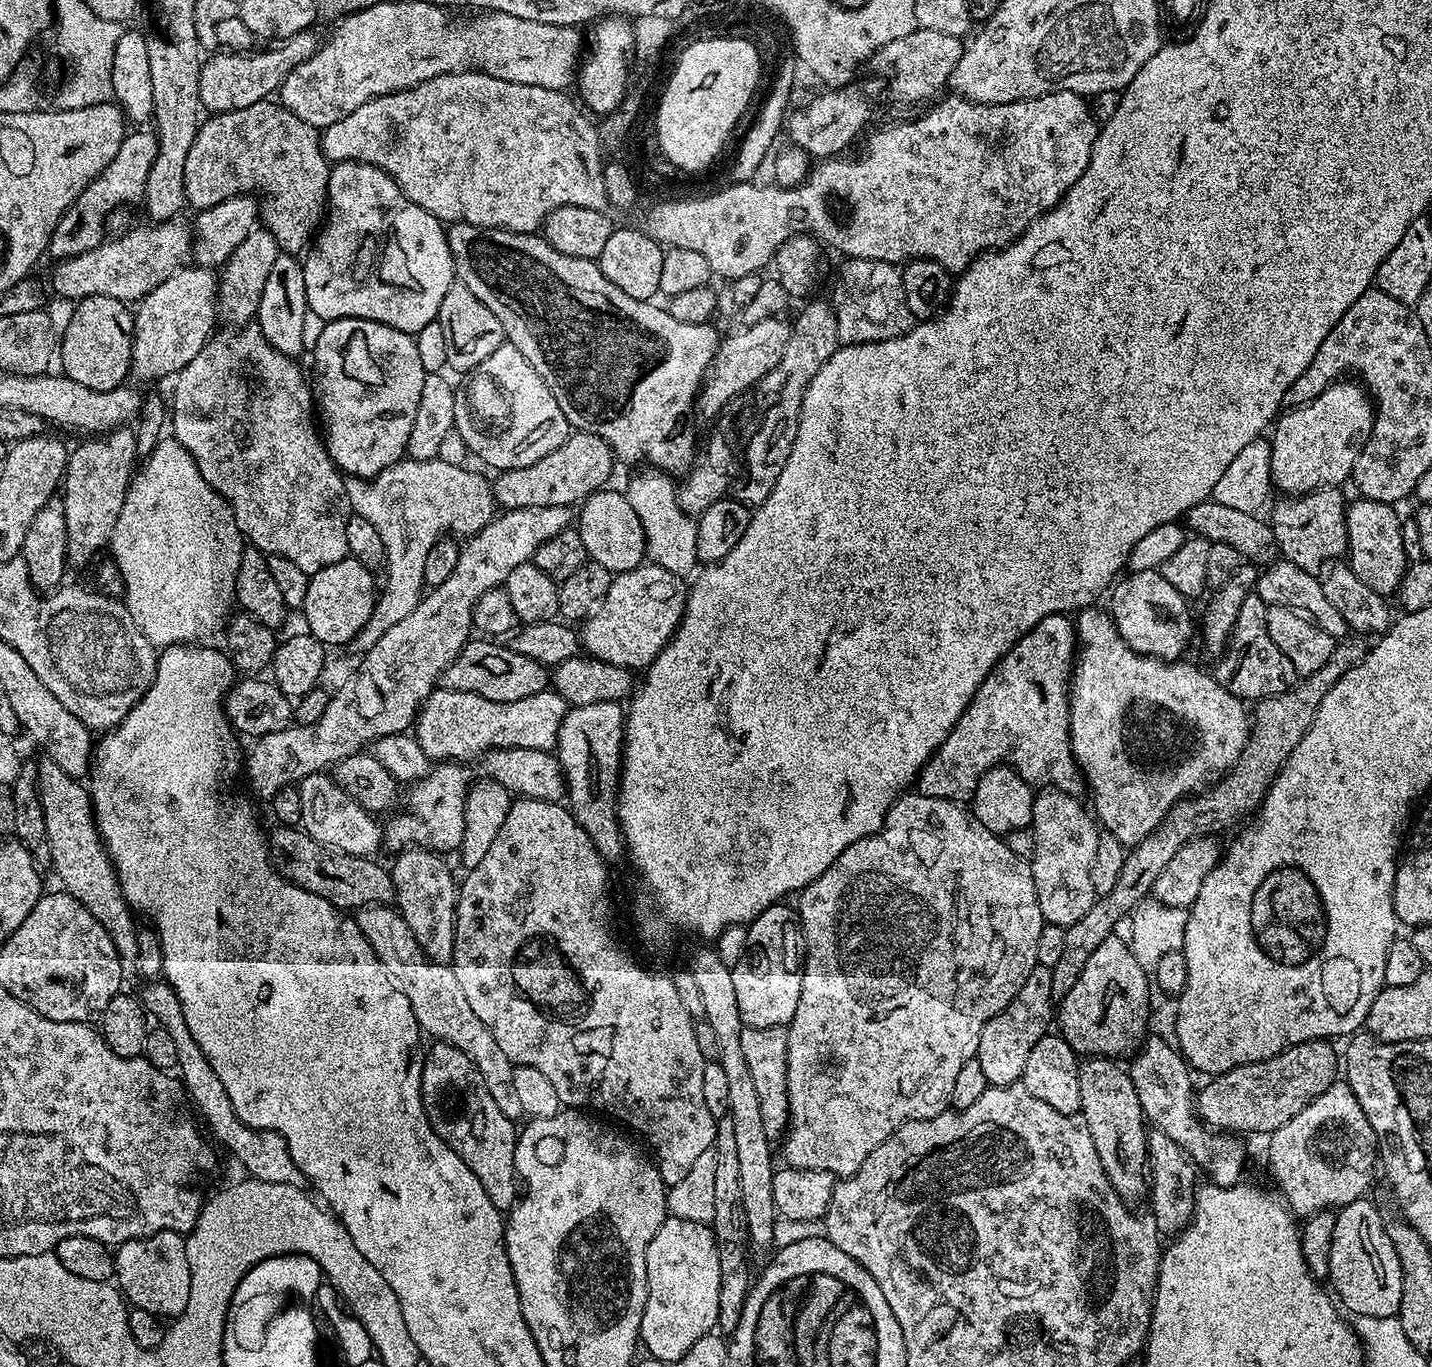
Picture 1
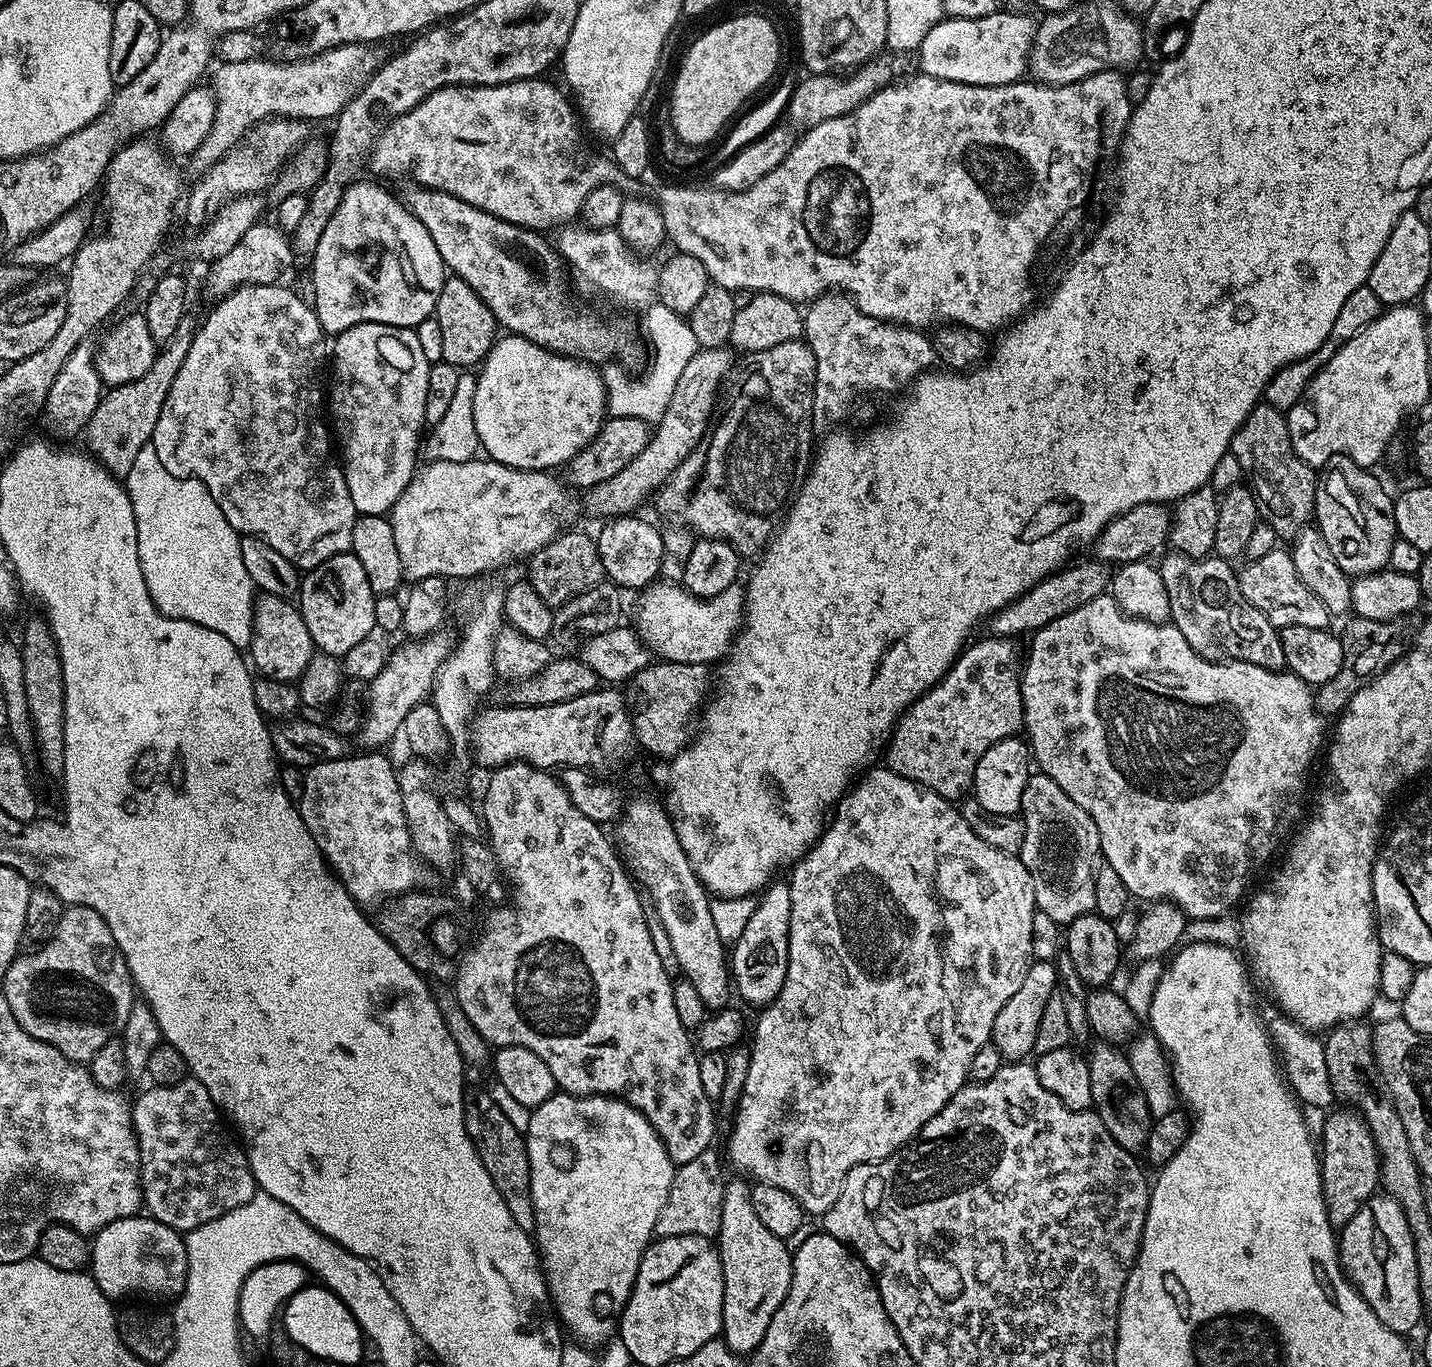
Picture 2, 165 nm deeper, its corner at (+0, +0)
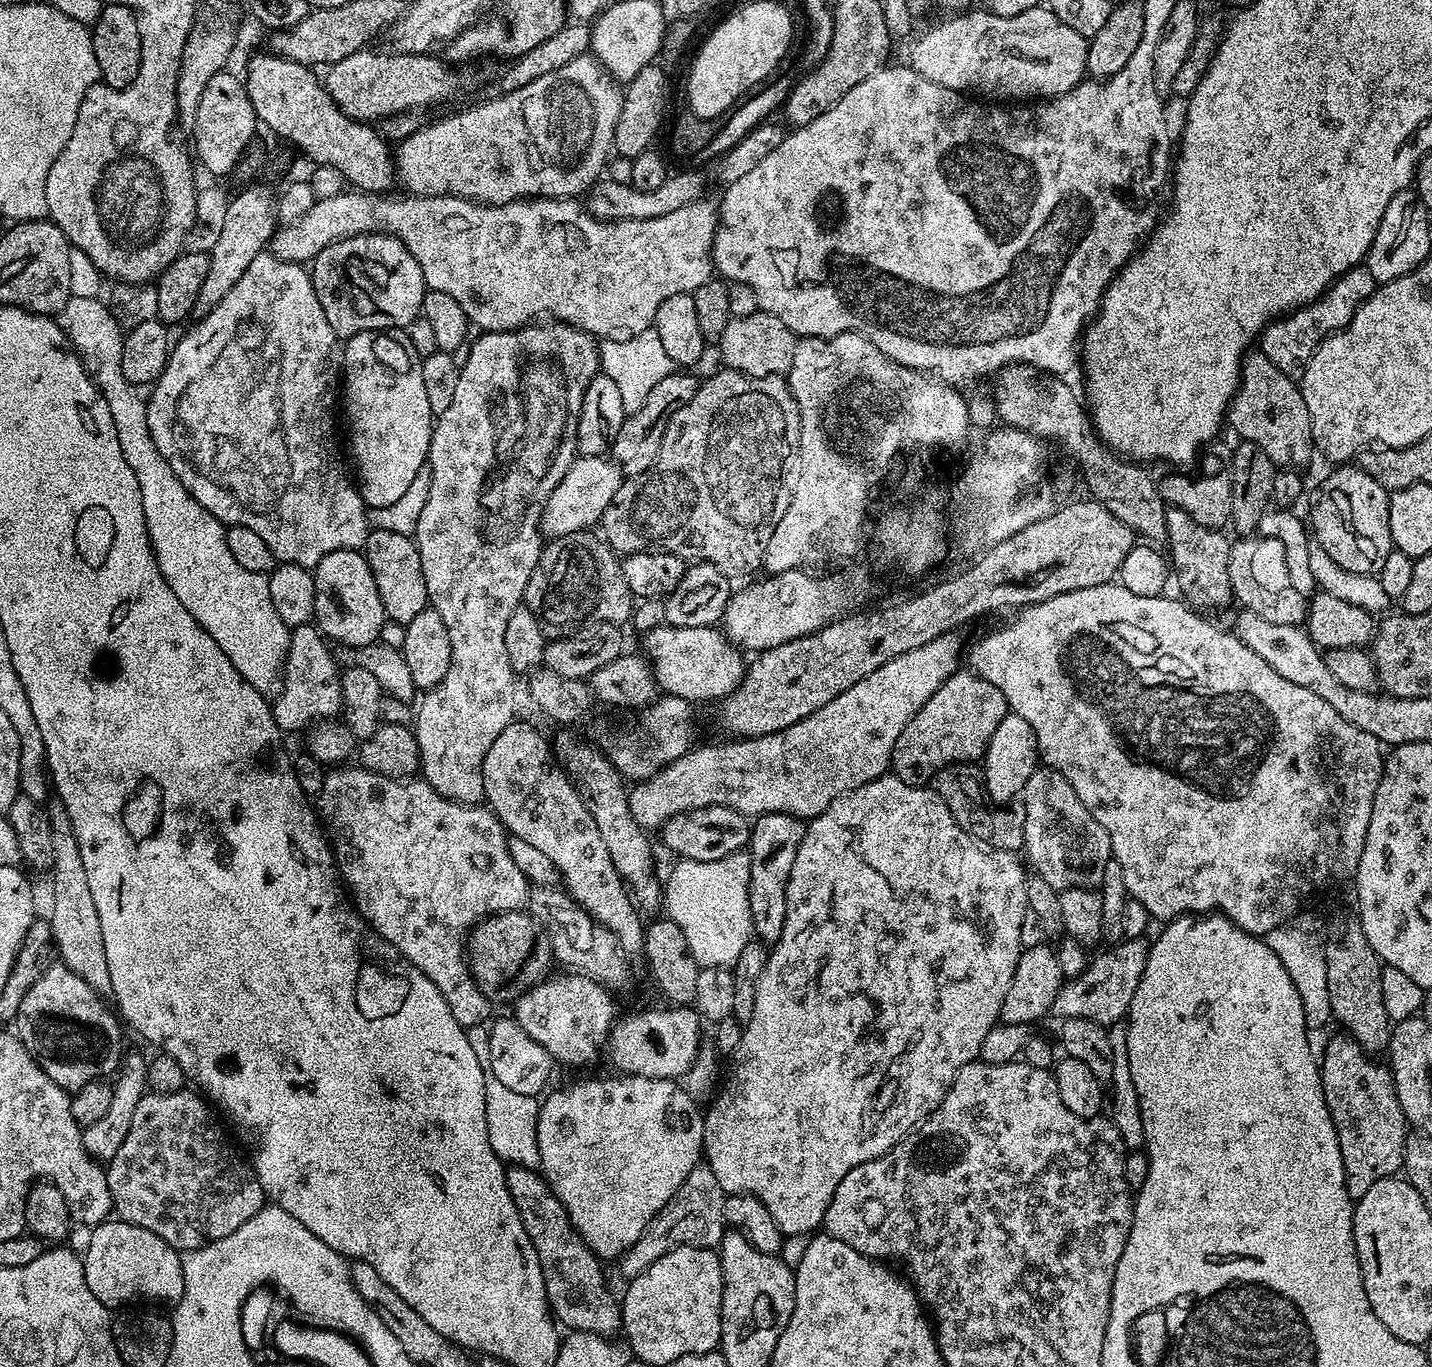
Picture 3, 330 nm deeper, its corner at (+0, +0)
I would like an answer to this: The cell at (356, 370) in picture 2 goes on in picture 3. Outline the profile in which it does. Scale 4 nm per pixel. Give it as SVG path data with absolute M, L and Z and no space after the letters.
M404 330L359 332L347 337L342 351L342 412L348 415L348 440L356 459L360 497L369 509L391 506L406 494L410 482L425 471L428 463L434 417L426 398L426 385L422 383L422 358Z

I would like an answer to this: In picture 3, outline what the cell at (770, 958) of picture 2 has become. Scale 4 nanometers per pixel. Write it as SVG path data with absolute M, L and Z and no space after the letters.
M771 812L765 816L757 816L752 824L748 887L752 931L755 939L768 946L778 943L782 938L782 926L786 926L788 879L790 870L794 870L794 858L798 858L798 846L802 846L805 827L805 821L799 816L791 816L785 812Z

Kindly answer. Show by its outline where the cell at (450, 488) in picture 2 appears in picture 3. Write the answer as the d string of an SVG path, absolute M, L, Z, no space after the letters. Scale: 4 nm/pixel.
M577 455L570 470L566 470L562 482L556 487L554 494L548 499L548 505L544 508L544 515L540 518L543 535L555 538L571 532L583 532L599 525L603 521L606 506L610 506L610 502L614 502L614 494L618 494L621 479L619 464L607 455Z

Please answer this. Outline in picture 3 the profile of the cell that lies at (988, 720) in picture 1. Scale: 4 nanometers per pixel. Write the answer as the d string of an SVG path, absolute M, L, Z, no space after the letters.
M957 670L946 683L932 695L930 702L906 722L906 730L898 734L898 742L892 751L891 771L899 780L905 780L908 784L924 786L931 781L938 770L942 770L951 764L967 764L976 762L983 757L988 749L990 738L994 738L994 730L998 730L998 722L1002 722L1004 716L1009 715L1010 709L1002 690L998 686L990 686L986 678L976 675L971 670Z

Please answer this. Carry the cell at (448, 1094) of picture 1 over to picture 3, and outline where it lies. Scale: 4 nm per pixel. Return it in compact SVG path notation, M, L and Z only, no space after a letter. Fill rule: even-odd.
M519 1166L509 1167L506 1171L506 1186L530 1242L538 1254L542 1266L544 1289L553 1317L565 1329L573 1332L593 1332L599 1336L615 1337L621 1331L621 1301L608 1289L608 1280L604 1277L605 1265L595 1256L588 1243L580 1238L578 1230L570 1222L568 1211L558 1202L547 1180L539 1171ZM604 1267L604 1268L603 1268ZM564 1324L565 1325L564 1325ZM616 1332L616 1333L615 1333Z

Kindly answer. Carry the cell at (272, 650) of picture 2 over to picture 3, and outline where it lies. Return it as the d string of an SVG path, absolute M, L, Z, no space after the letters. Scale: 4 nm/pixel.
M315 623L291 629L282 679L272 704L272 717L281 733L296 732L299 728L304 730L318 720L330 720L341 715L344 695L340 689L336 660L328 647L329 641Z

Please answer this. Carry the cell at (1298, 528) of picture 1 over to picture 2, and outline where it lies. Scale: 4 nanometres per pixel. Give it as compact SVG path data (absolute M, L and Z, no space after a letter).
M1257 404L1244 425L1234 434L1230 452L1240 463L1243 475L1252 476L1250 487L1266 513L1266 522L1274 526L1281 541L1291 541L1313 519L1318 476L1313 468L1296 456L1287 415L1269 404Z

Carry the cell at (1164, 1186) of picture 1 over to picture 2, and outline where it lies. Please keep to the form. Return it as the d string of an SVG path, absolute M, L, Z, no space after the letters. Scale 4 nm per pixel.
M1097 1039L1092 1043L1096 1044L1090 1045L1086 1051L1092 1108L1102 1118L1102 1126L1110 1130L1110 1138L1114 1138L1120 1148L1133 1154L1143 1153L1154 1118L1146 1106L1146 1098L1138 1086L1128 1057L1117 1045L1106 1040Z

